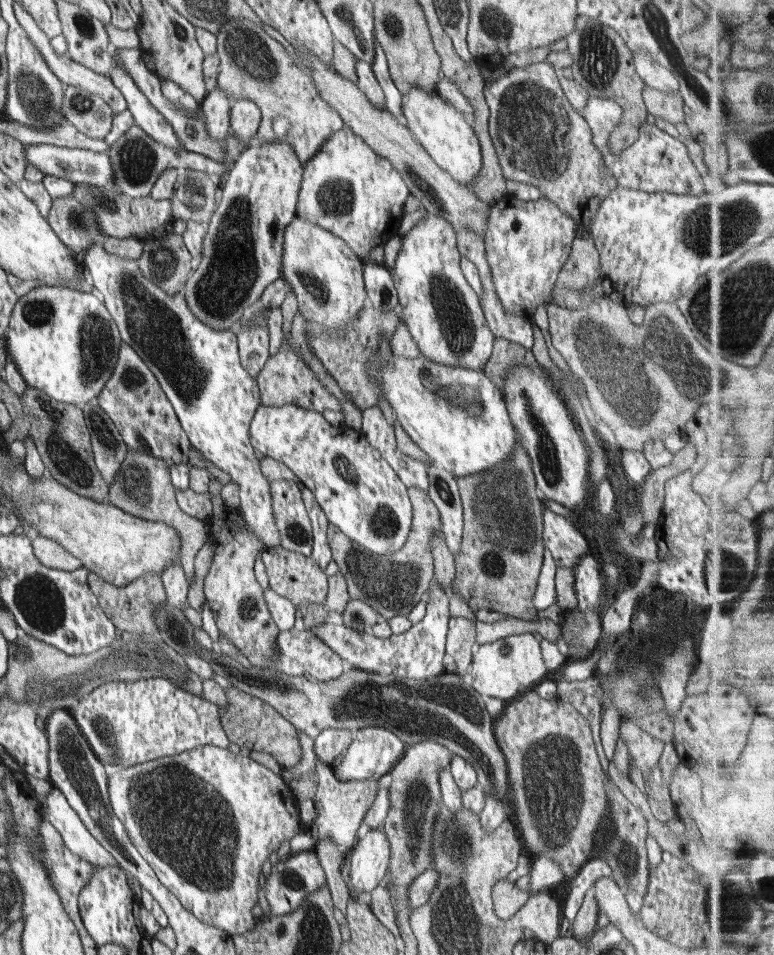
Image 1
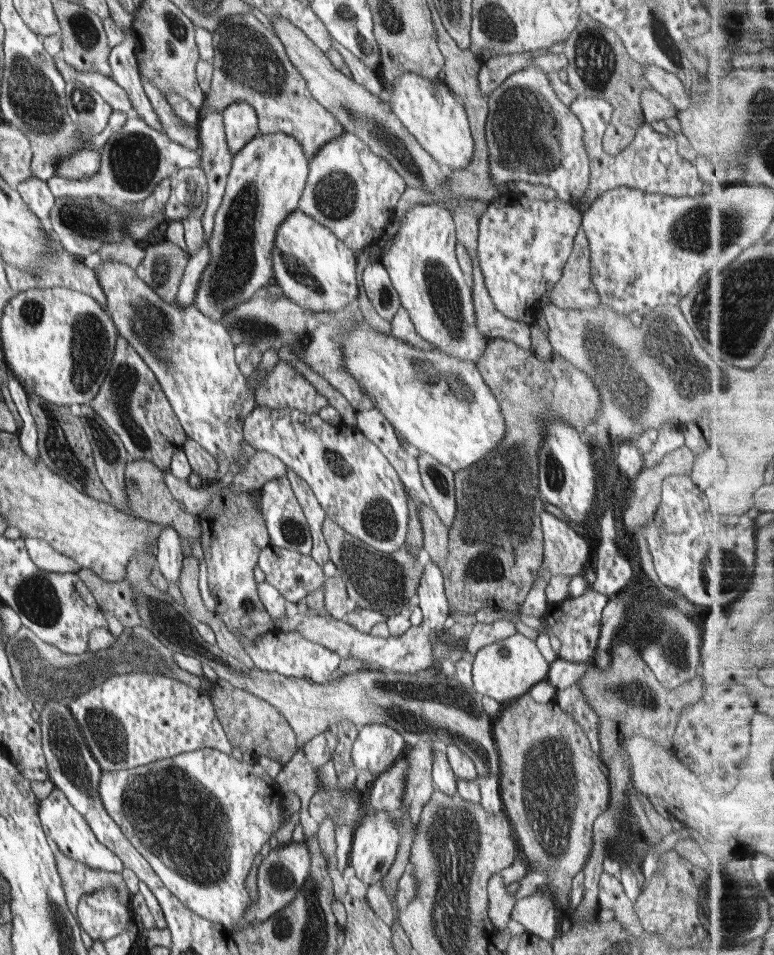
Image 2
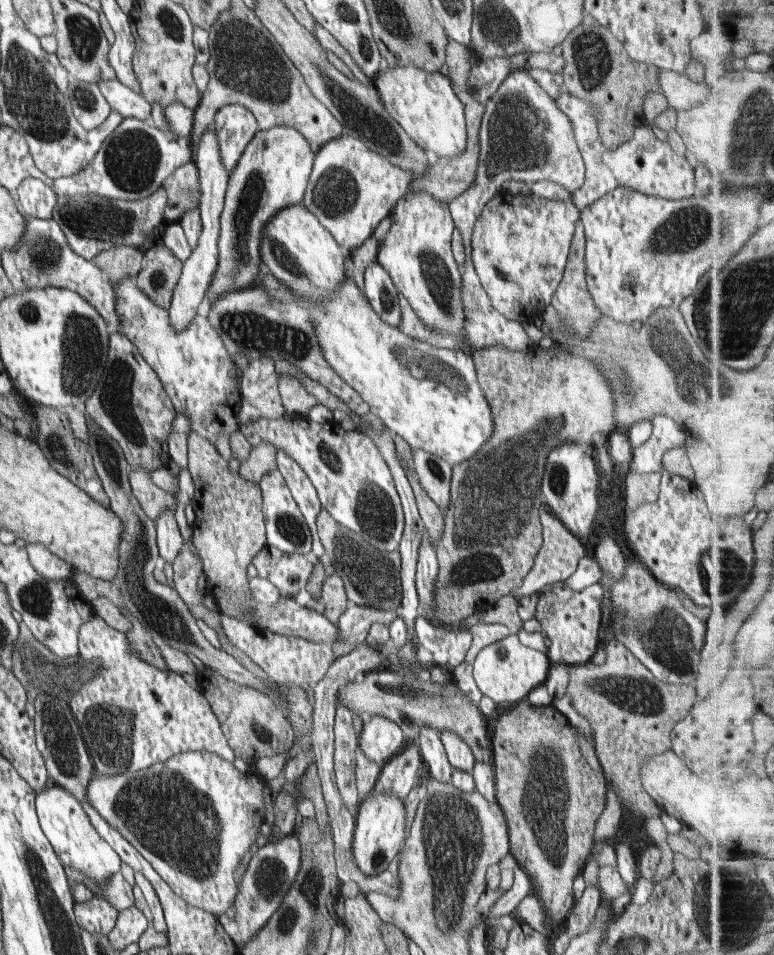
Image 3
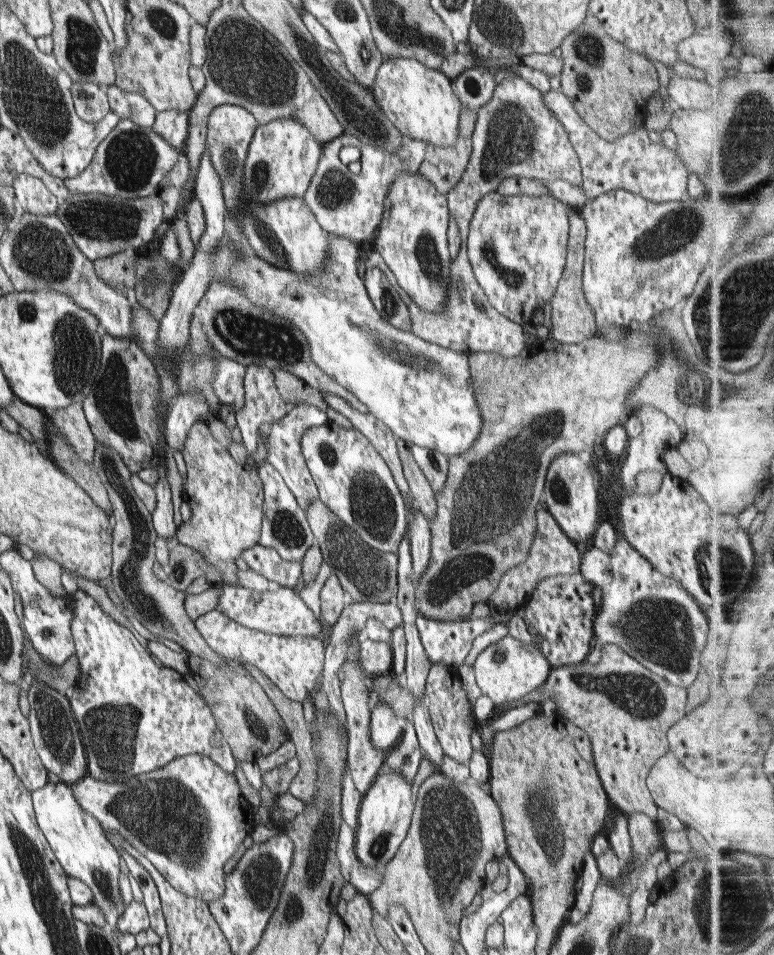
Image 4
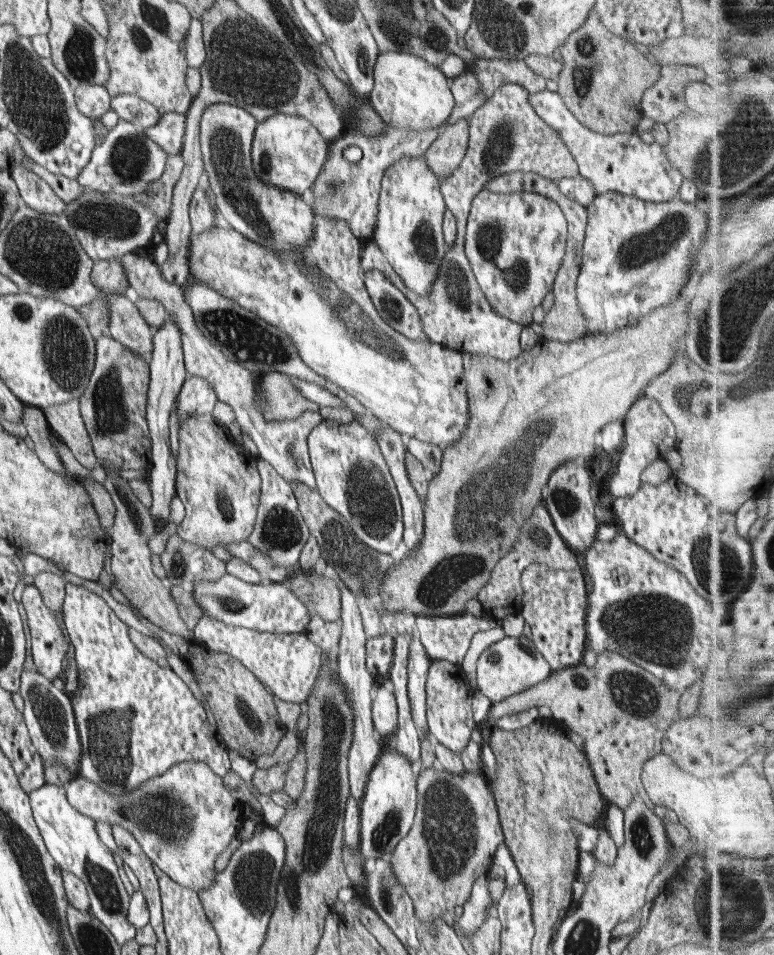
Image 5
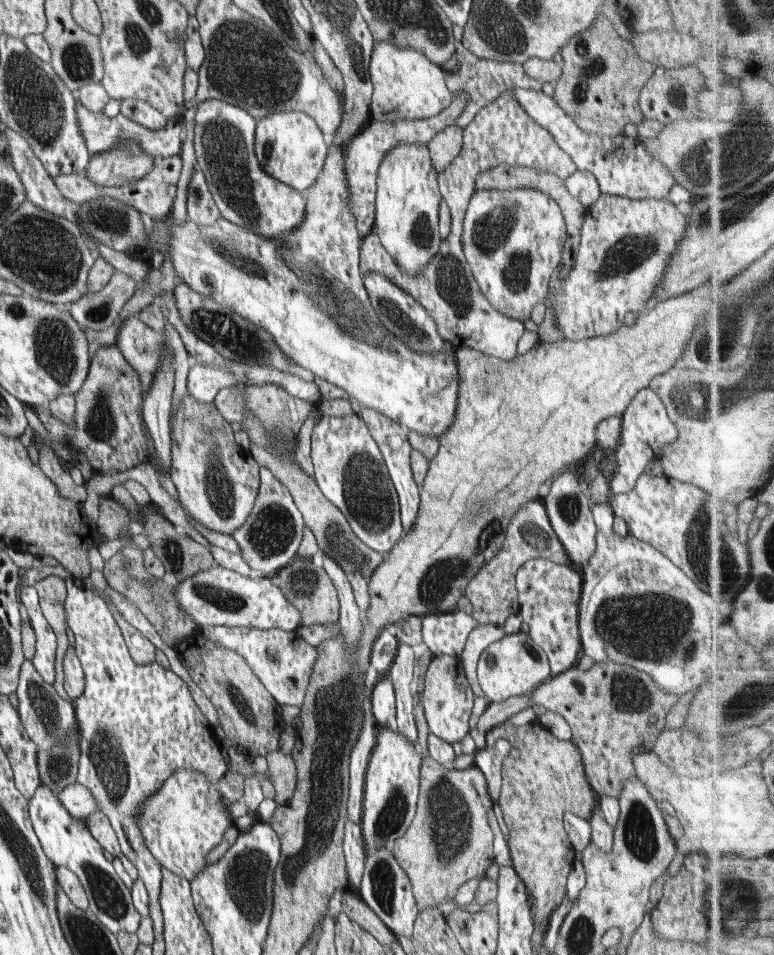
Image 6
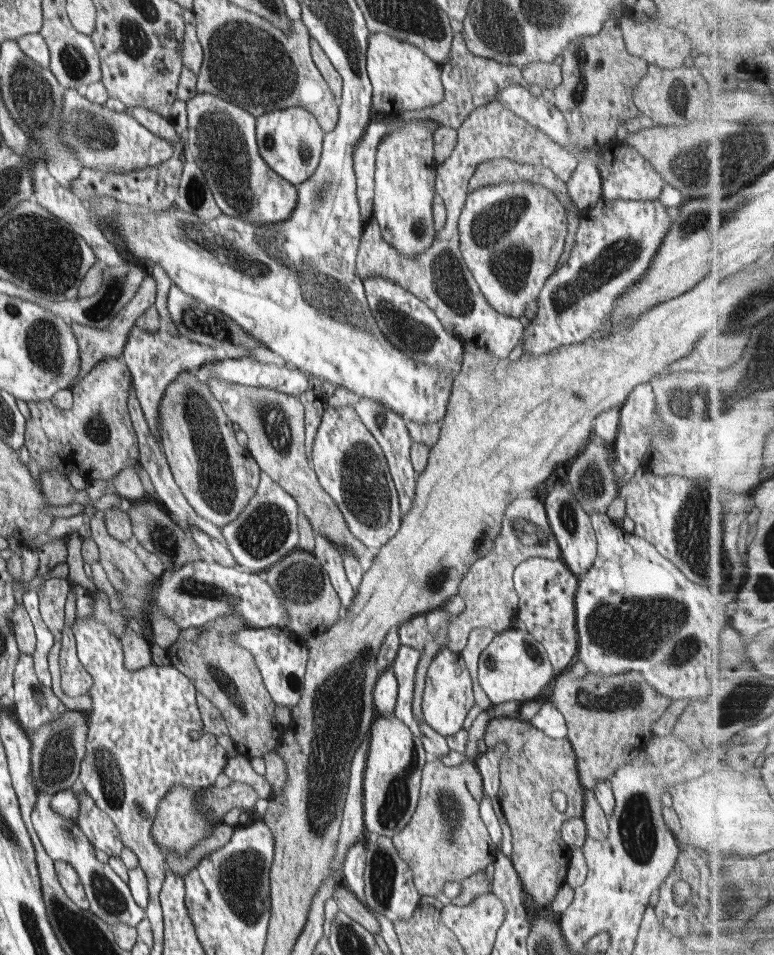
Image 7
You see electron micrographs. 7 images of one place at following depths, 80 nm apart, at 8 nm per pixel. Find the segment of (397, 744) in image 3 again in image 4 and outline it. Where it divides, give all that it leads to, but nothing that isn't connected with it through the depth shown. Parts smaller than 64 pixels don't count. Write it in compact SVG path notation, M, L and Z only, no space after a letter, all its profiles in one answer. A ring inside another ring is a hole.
M383 700L378 701L375 708L372 708L369 724L370 739L374 749L380 752L388 752L400 741L403 733L402 724L396 718L391 706Z

